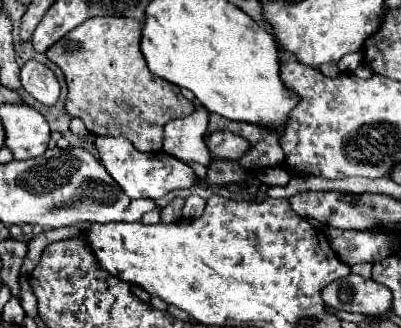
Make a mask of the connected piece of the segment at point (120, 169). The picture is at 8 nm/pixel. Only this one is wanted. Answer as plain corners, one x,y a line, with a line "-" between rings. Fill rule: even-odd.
97,137
95,147
99,151
99,159
107,169
107,173
133,199
141,199
141,197
161,199
173,191
189,191
197,183
197,175
193,173
193,169
165,151
143,153
135,149
125,137

